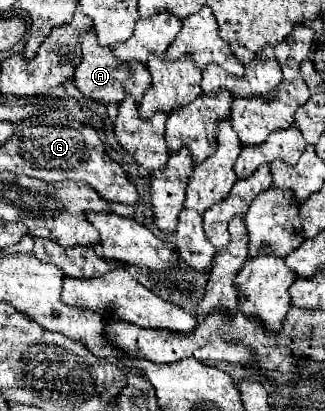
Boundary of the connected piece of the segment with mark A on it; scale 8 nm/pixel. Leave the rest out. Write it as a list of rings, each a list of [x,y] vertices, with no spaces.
[[[89,30],[87,34],[81,34],[79,42],[81,42],[83,54],[81,54],[79,66],[75,68],[73,78],[75,78],[77,88],[83,92],[83,96],[103,102],[103,104],[109,104],[109,102],[119,104],[125,96],[133,96],[133,100],[139,104],[139,100],[143,98],[145,90],[151,84],[151,74],[149,74],[147,66],[141,62],[127,62],[127,64],[119,62],[109,46],[101,46],[97,42],[97,36],[93,30]]]

